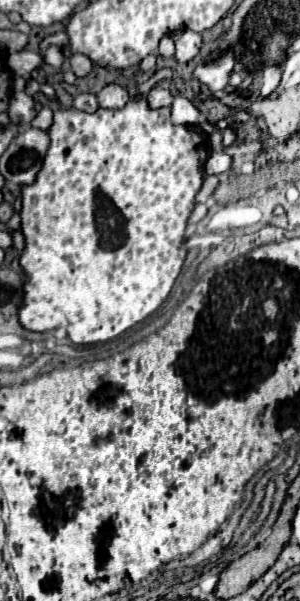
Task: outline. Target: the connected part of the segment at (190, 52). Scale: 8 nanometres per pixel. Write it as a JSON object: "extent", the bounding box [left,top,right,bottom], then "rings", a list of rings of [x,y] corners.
{"extent":[174,30,202,62],"rings":[[[186,30],[176,40],[176,54],[174,54],[174,58],[178,62],[190,62],[192,58],[196,58],[200,48],[202,48],[202,34],[198,34],[194,30]]]}

